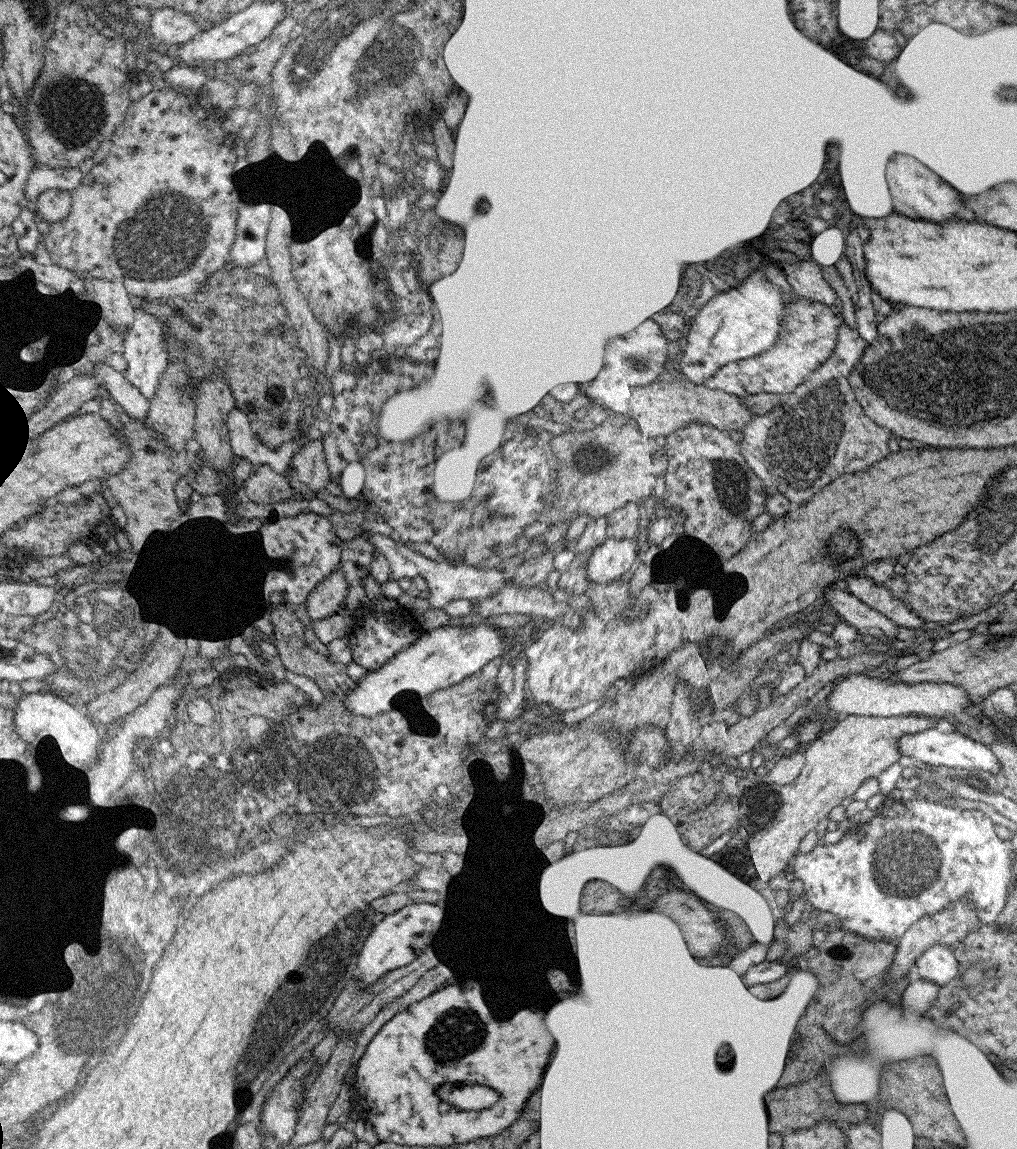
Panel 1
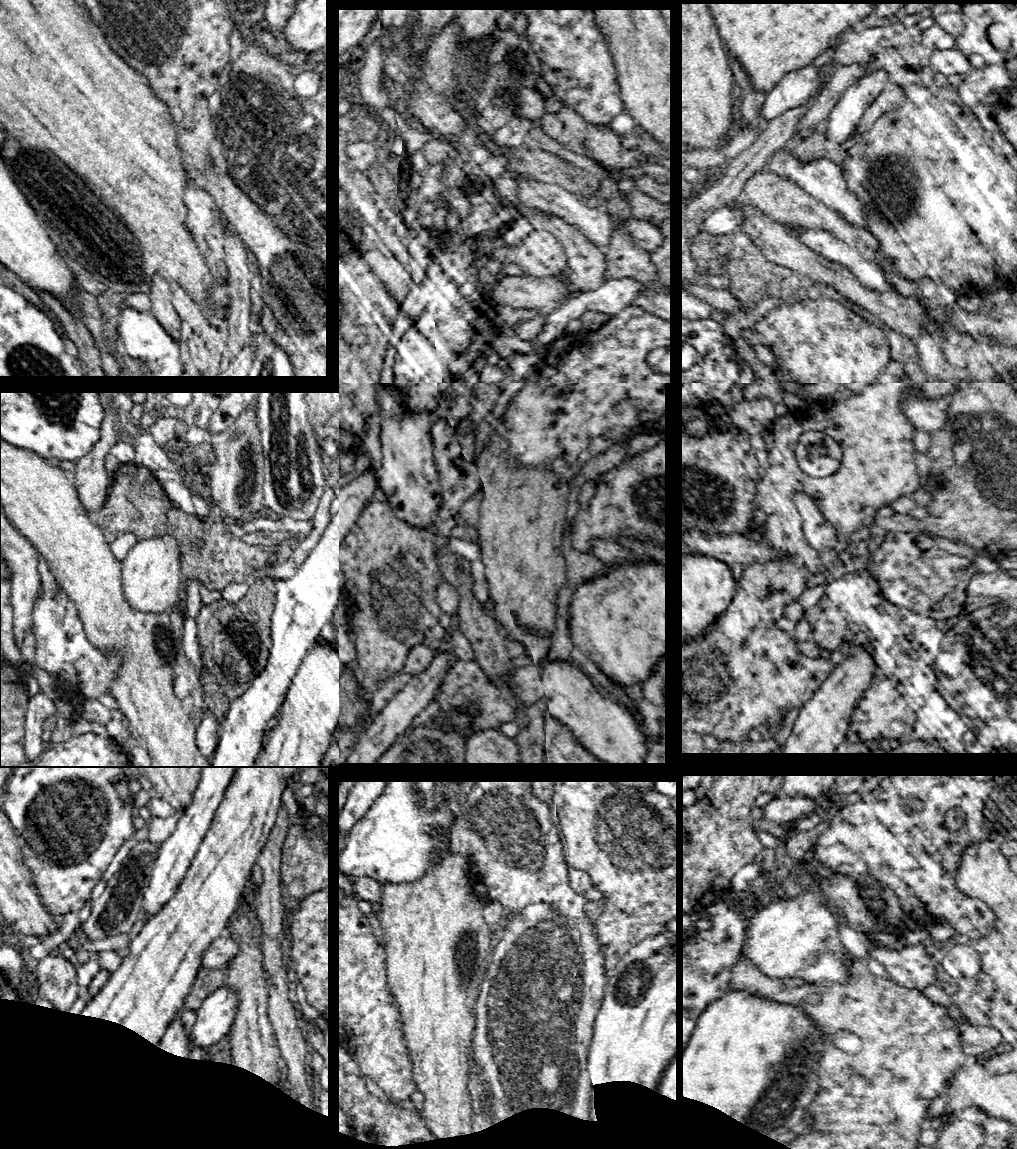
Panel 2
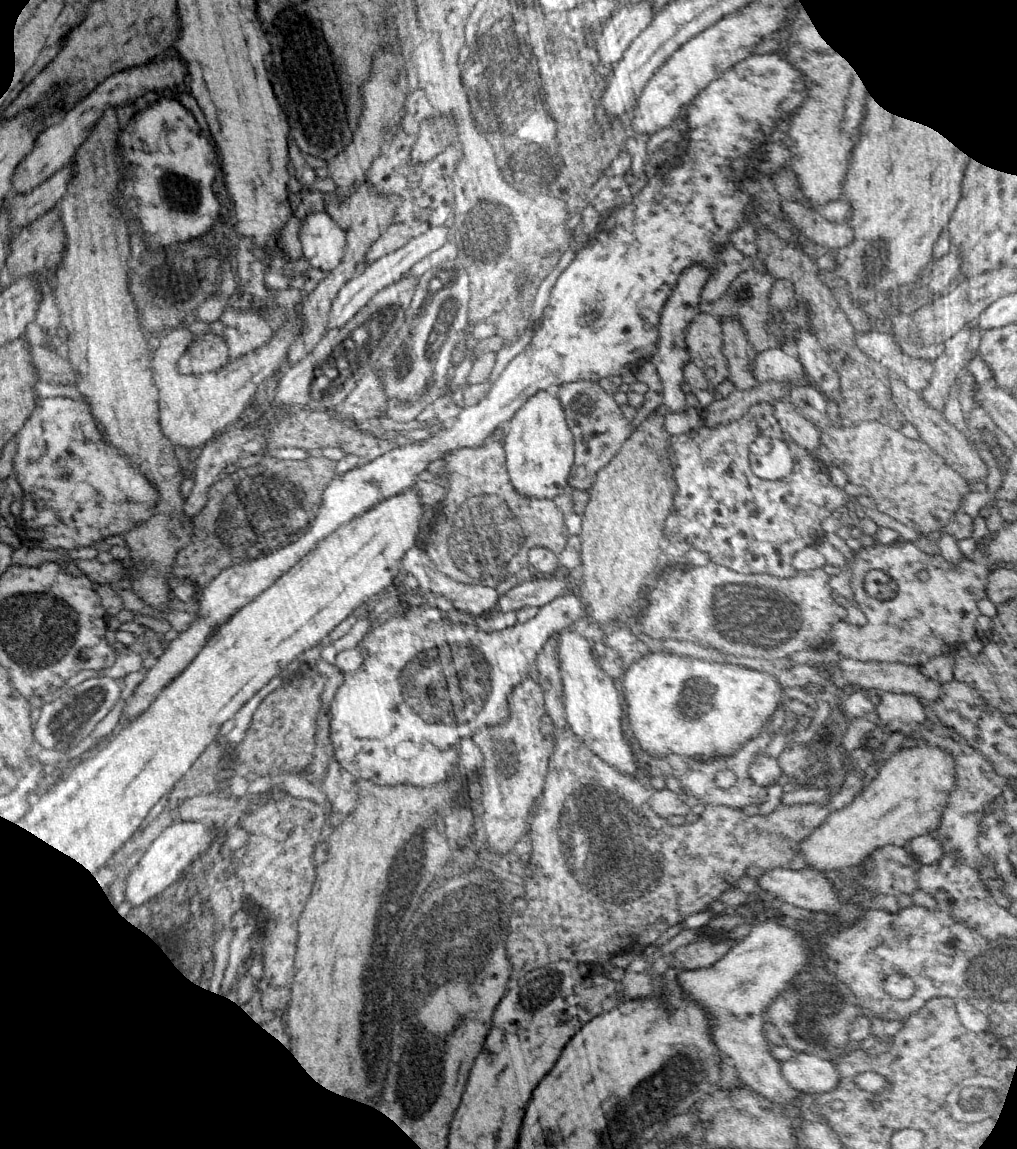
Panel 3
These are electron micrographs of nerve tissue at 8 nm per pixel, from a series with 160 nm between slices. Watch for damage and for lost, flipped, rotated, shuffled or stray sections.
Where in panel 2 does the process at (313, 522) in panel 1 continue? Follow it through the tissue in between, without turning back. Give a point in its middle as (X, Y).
(538, 254)

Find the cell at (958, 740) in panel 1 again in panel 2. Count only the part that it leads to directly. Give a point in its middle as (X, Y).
(299, 608)

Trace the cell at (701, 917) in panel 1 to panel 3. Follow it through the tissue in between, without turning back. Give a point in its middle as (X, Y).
(193, 408)

